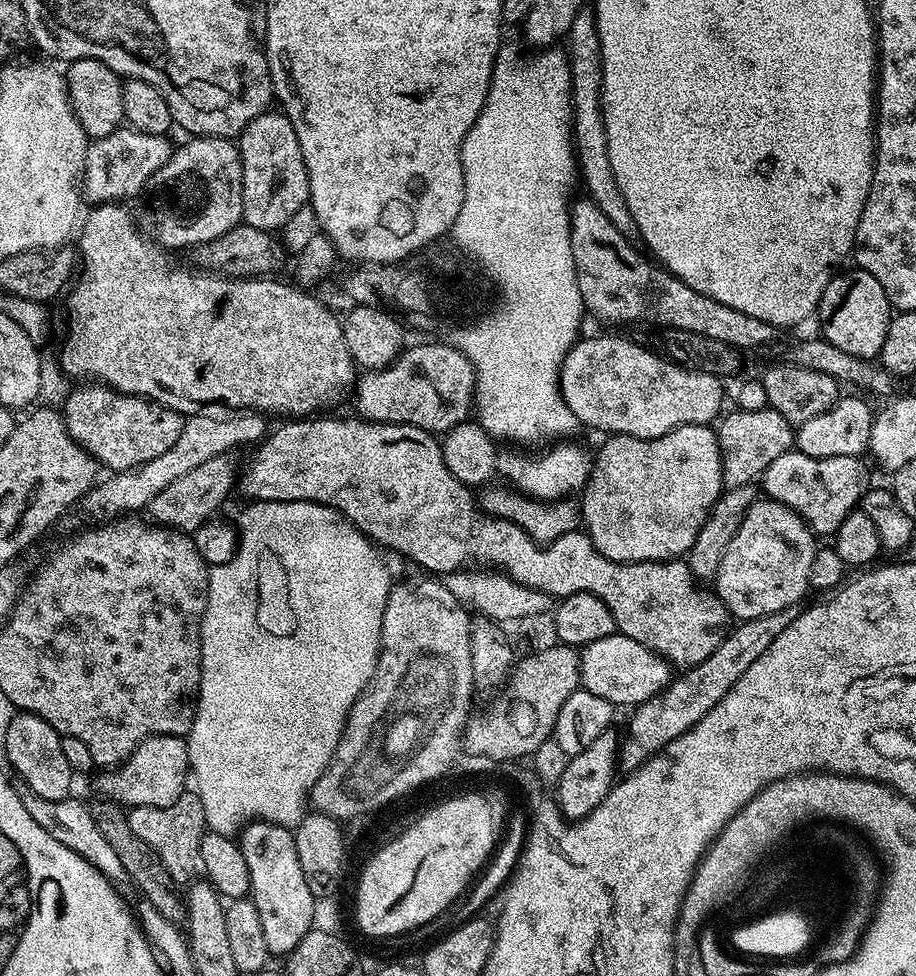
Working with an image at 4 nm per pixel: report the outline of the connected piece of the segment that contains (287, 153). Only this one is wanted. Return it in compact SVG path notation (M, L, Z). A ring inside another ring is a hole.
M280 110L258 114L240 133L238 147L243 168L243 223L271 232L283 229L309 201L308 171L290 118Z

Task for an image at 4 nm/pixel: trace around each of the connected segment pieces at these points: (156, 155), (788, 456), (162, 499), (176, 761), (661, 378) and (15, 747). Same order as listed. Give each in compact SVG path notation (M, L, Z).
M121 126L101 140L93 139L88 145L84 159L82 177L82 196L85 201L92 200L93 205L120 202L123 196L143 193L146 182L172 156L174 144L167 135L137 132L128 126Z
M793 450L782 454L782 458L774 458L774 462L766 466L762 477L762 492L767 499L776 500L797 512L817 537L832 538L849 514L857 511L870 487L864 462L854 456L810 458L810 454Z
M225 454L202 462L195 470L182 474L182 478L170 482L162 494L157 494L146 509L146 516L151 523L162 528L175 528L177 532L192 534L202 523L217 515L220 503L232 492L232 484L238 480L238 464L231 455Z
M150 736L132 751L128 760L103 775L99 795L125 809L171 806L186 791L184 783L190 780L188 741L182 736Z
M627 335L592 336L589 340L584 339L577 339L562 362L560 393L566 406L574 410L574 414L585 429L597 428L598 431L604 432L603 434L653 440L678 426L711 425L721 415L720 407L724 404L724 388L720 385L723 384L721 377L698 372L675 359L644 348Z
M17 711L10 722L10 730L6 730L6 738L2 741L2 748L12 763L12 768L24 779L23 787L29 792L38 794L38 798L47 800L67 800L72 788L74 773L70 762L62 754L61 735L55 732L42 718L33 712Z

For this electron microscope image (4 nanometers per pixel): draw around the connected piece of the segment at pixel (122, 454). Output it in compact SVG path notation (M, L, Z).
M84 382L81 388L76 388L64 400L62 415L66 430L76 439L76 443L83 446L97 465L108 467L112 472L129 472L132 468L150 462L150 458L158 458L165 450L170 450L182 434L185 417L165 404L158 404L155 400L145 400L143 396L128 396L125 392L115 392L103 382Z

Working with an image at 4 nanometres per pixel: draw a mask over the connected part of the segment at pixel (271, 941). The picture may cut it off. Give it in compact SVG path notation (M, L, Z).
M253 820L241 827L238 833L238 843L242 850L242 858L246 858L246 866L250 870L250 899L254 902L254 906L258 910L258 918L262 918L262 930L266 933L266 946L268 947L269 953L273 957L287 957L288 953L294 950L294 946L298 946L298 942L302 942L302 938L306 938L306 934L313 931L316 901L318 899L314 894L310 894L310 886L306 886L306 878L302 875L302 866L298 863L295 835L289 829L278 826L277 824L271 824L265 820Z

